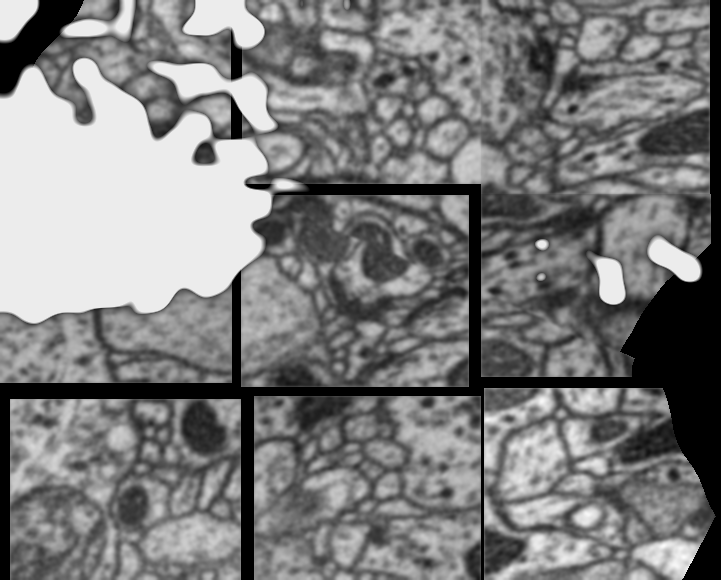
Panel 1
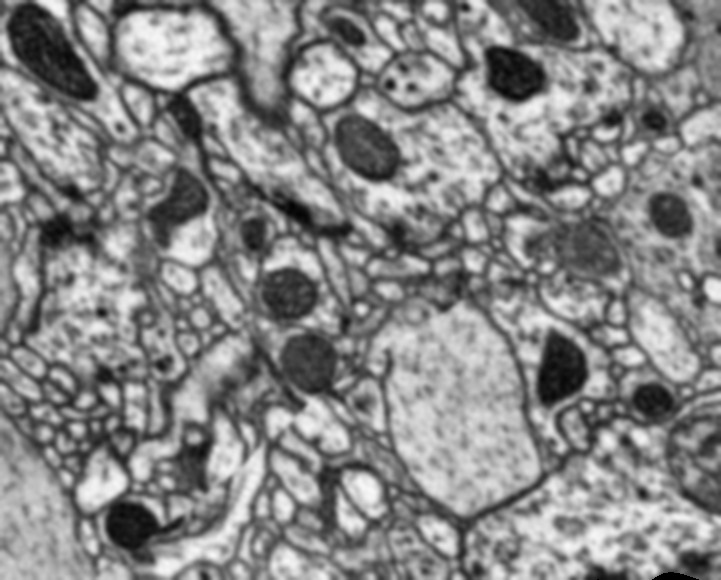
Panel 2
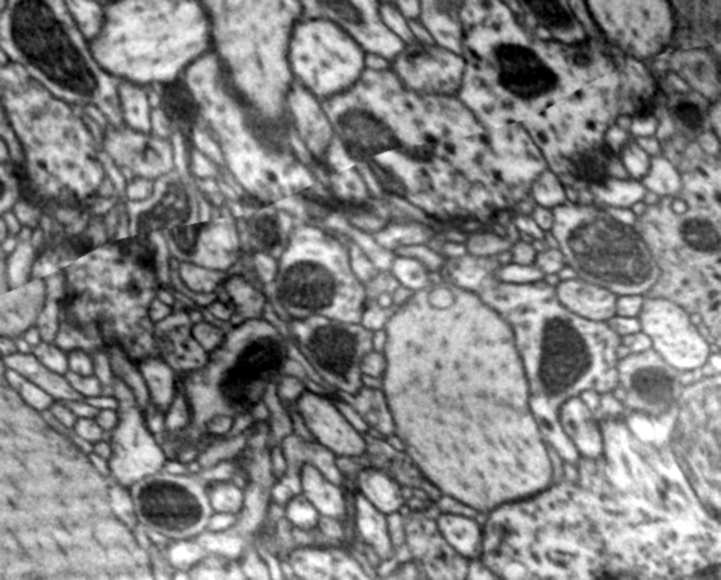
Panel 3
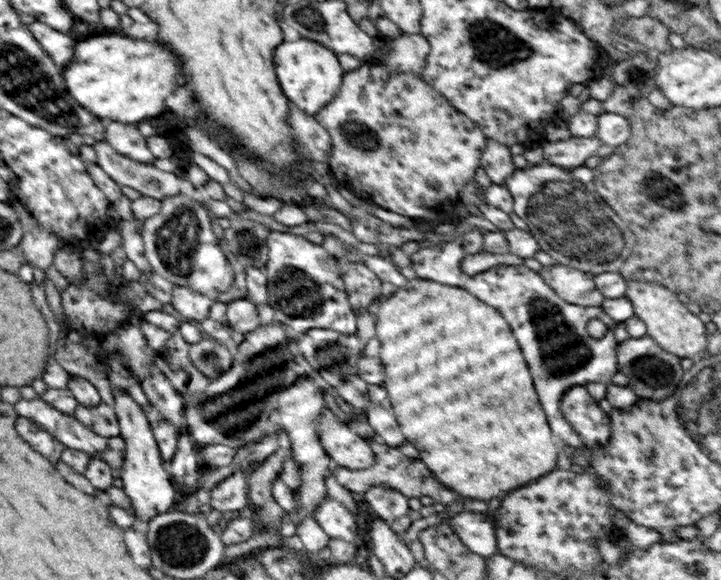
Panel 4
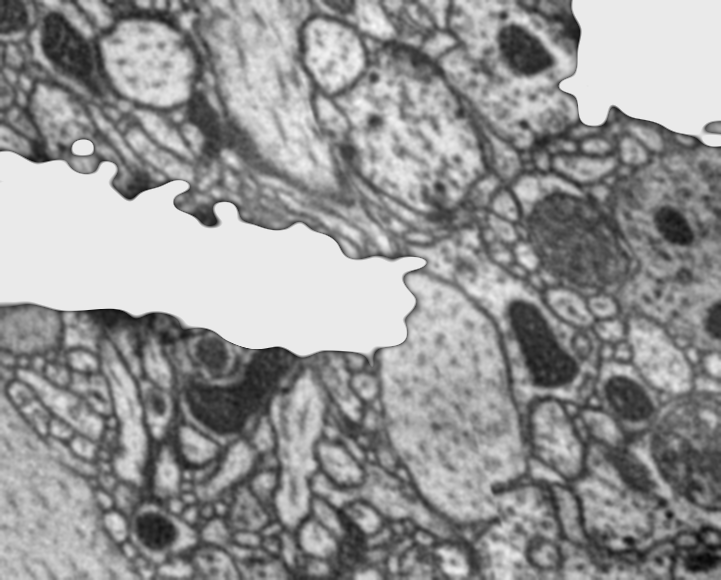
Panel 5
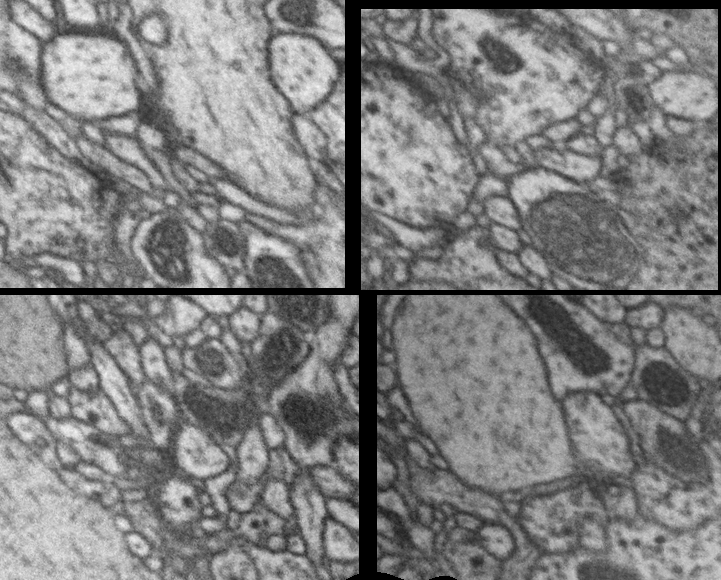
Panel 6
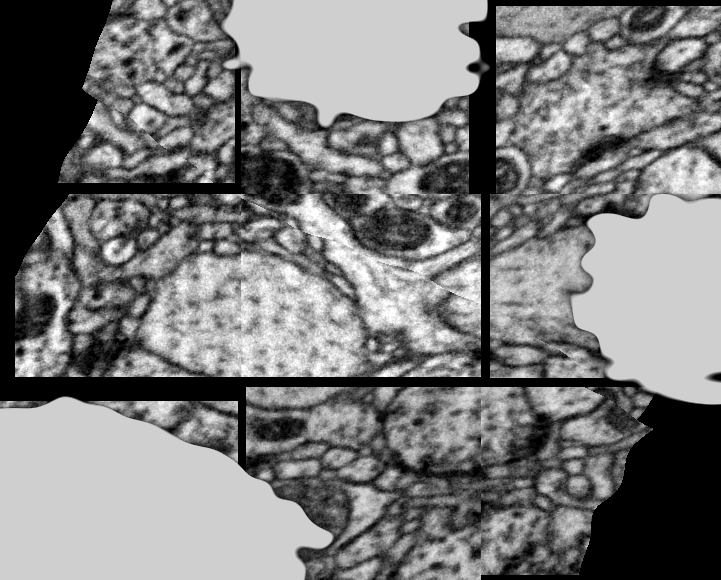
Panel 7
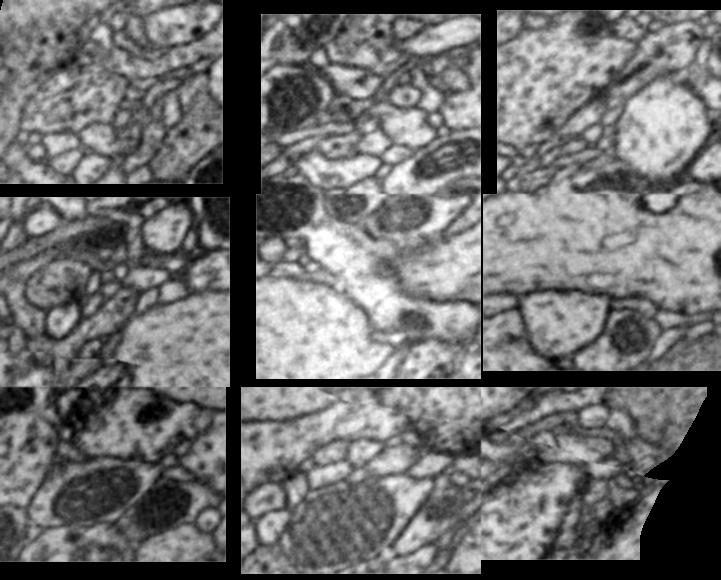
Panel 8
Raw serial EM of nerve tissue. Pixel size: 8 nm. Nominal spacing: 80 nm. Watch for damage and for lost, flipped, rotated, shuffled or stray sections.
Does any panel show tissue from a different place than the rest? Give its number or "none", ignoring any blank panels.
none

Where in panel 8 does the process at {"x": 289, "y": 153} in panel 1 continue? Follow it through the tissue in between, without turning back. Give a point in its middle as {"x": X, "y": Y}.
{"x": 163, "y": 234}

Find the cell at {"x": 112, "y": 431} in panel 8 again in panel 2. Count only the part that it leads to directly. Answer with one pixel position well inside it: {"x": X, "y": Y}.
{"x": 575, "y": 426}

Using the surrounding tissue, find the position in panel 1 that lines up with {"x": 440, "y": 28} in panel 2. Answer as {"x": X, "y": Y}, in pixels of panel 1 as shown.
{"x": 569, "y": 513}

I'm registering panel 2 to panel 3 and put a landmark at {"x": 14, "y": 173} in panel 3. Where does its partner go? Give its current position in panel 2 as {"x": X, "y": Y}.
{"x": 19, "y": 170}

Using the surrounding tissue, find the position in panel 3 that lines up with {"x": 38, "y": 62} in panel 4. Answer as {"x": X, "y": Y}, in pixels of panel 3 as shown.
{"x": 60, "y": 21}

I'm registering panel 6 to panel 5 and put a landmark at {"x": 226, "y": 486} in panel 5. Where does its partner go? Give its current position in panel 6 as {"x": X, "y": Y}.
{"x": 239, "y": 492}

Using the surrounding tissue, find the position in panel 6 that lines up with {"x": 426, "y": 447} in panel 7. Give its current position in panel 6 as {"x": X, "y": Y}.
{"x": 450, "y": 171}

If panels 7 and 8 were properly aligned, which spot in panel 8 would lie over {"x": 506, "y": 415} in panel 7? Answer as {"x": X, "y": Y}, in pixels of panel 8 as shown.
{"x": 518, "y": 359}

